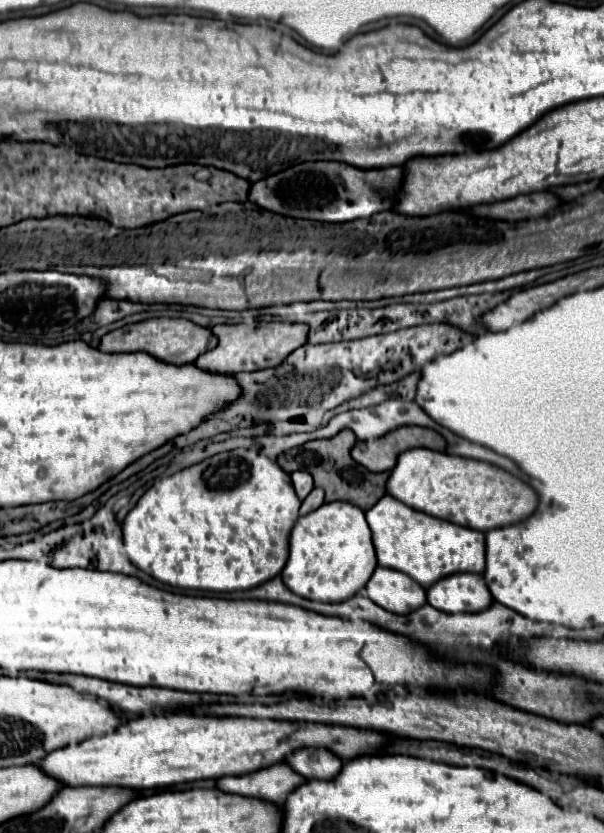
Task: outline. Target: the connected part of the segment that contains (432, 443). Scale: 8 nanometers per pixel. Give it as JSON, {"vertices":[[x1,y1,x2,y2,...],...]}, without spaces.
{"vertices":[[400,426,400,430,392,430,384,434,384,438,374,438,368,442,358,440,352,448,352,458,370,472,388,472,394,468,398,454,410,448,430,448,444,452,446,442,430,428]]}

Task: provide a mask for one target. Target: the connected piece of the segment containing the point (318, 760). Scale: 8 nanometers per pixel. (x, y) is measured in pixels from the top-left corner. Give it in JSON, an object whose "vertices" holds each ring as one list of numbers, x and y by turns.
{"vertices":[[298,748,290,756,286,756,284,762,308,780,310,778,330,780,342,768,342,760,328,748]]}

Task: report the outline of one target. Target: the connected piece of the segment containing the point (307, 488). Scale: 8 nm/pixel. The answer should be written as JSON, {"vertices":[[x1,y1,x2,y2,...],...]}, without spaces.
{"vertices":[[292,472,290,476,292,476,292,484,294,484,294,488,296,488,298,498,304,500,304,498,312,492,312,488,314,488,312,476,310,476,308,472]]}

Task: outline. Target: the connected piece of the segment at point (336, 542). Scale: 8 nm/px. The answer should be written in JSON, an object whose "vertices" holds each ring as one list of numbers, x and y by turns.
{"vertices":[[330,502,296,520,290,532,290,554,280,576,284,584,302,598,344,602,366,586,376,566,364,510,350,502]]}

